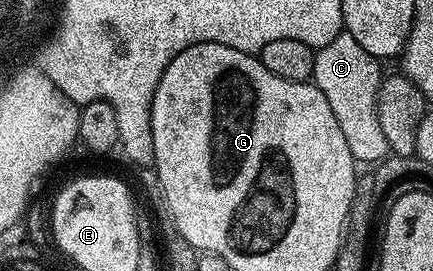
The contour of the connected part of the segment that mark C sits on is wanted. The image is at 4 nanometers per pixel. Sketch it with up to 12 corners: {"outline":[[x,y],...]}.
{"outline":[[339,33],[315,55],[356,162],[388,156],[380,58]]}

